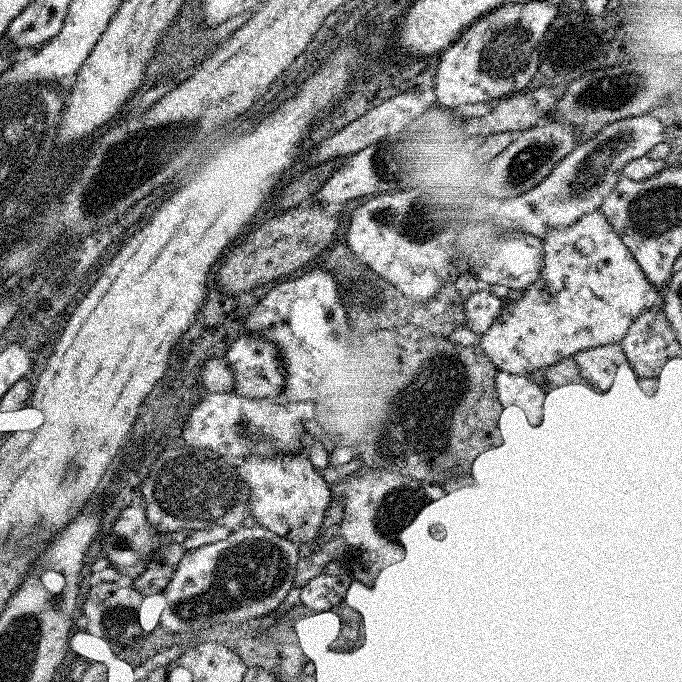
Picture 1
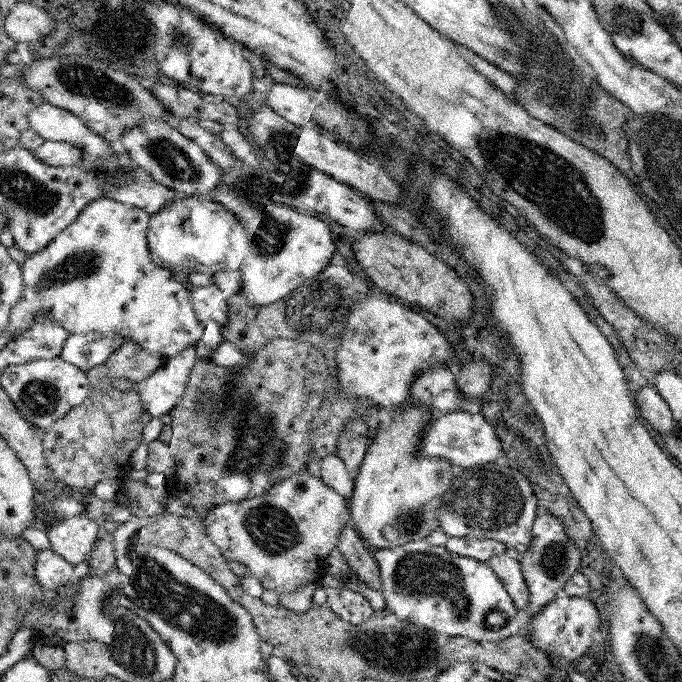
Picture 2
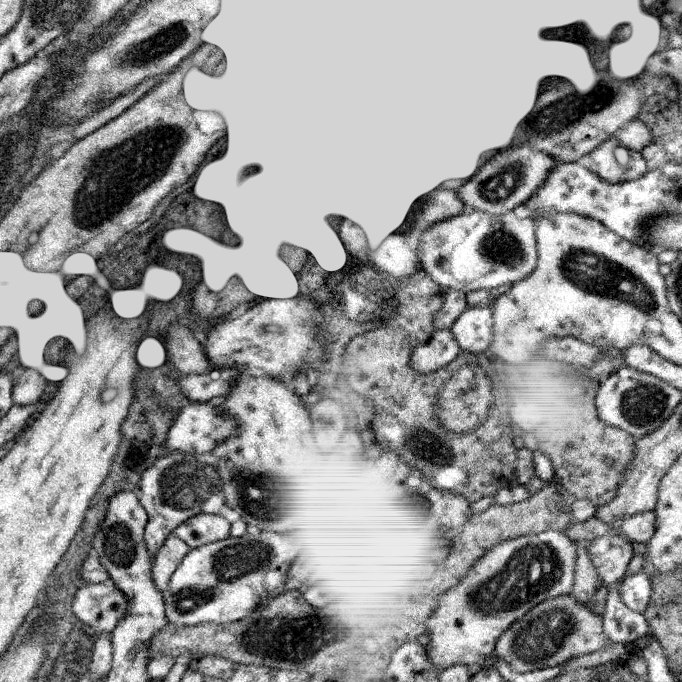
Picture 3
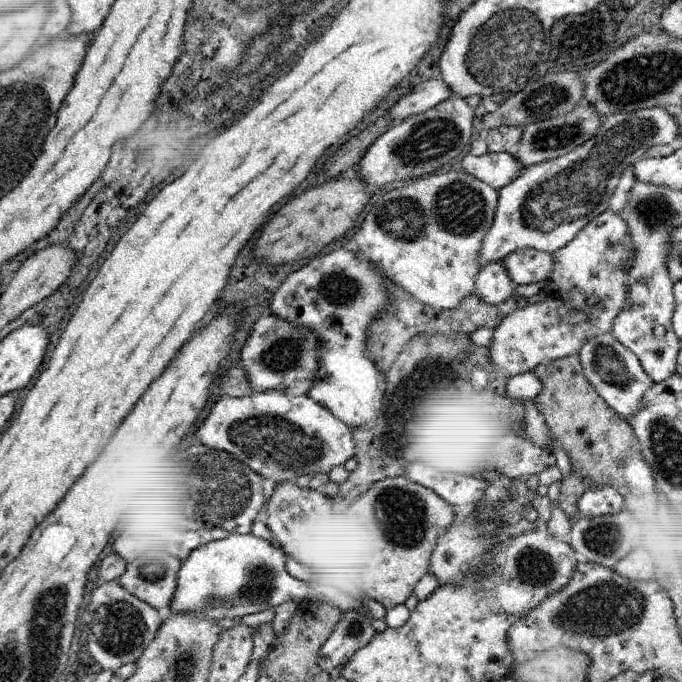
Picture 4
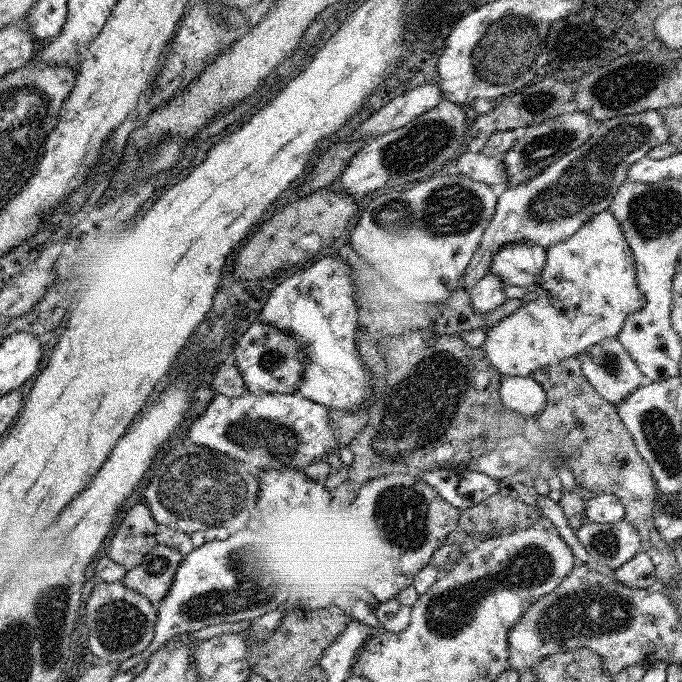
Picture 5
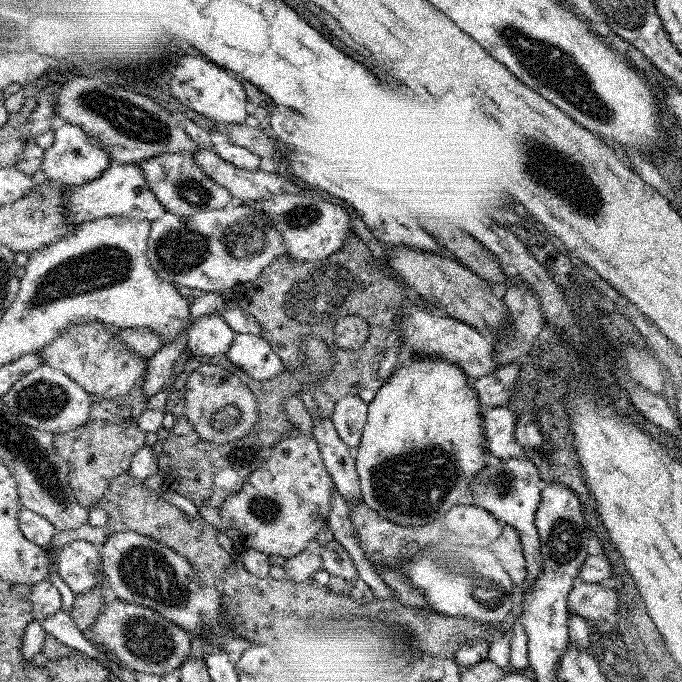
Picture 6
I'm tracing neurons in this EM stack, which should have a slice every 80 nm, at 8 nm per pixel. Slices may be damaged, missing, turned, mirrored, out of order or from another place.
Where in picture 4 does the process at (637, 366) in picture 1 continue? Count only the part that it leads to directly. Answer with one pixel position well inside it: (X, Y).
(645, 327)

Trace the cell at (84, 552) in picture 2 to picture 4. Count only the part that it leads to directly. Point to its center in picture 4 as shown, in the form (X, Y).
(605, 541)

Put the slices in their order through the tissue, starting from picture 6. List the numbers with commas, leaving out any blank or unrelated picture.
6, 3, 2, 1, 5, 4

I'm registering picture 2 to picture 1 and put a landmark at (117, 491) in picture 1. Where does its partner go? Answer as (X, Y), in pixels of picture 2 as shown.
(559, 505)

